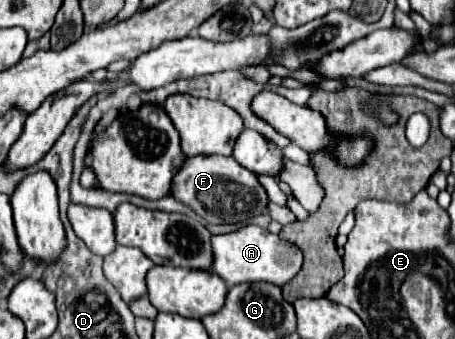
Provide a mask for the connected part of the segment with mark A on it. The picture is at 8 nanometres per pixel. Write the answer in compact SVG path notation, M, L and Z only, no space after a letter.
M248 224L230 234L212 236L212 248L214 248L214 272L228 286L242 282L272 282L284 286L298 274L302 266L302 252L294 244L282 240L276 234L270 234L266 228L260 228L256 224Z

